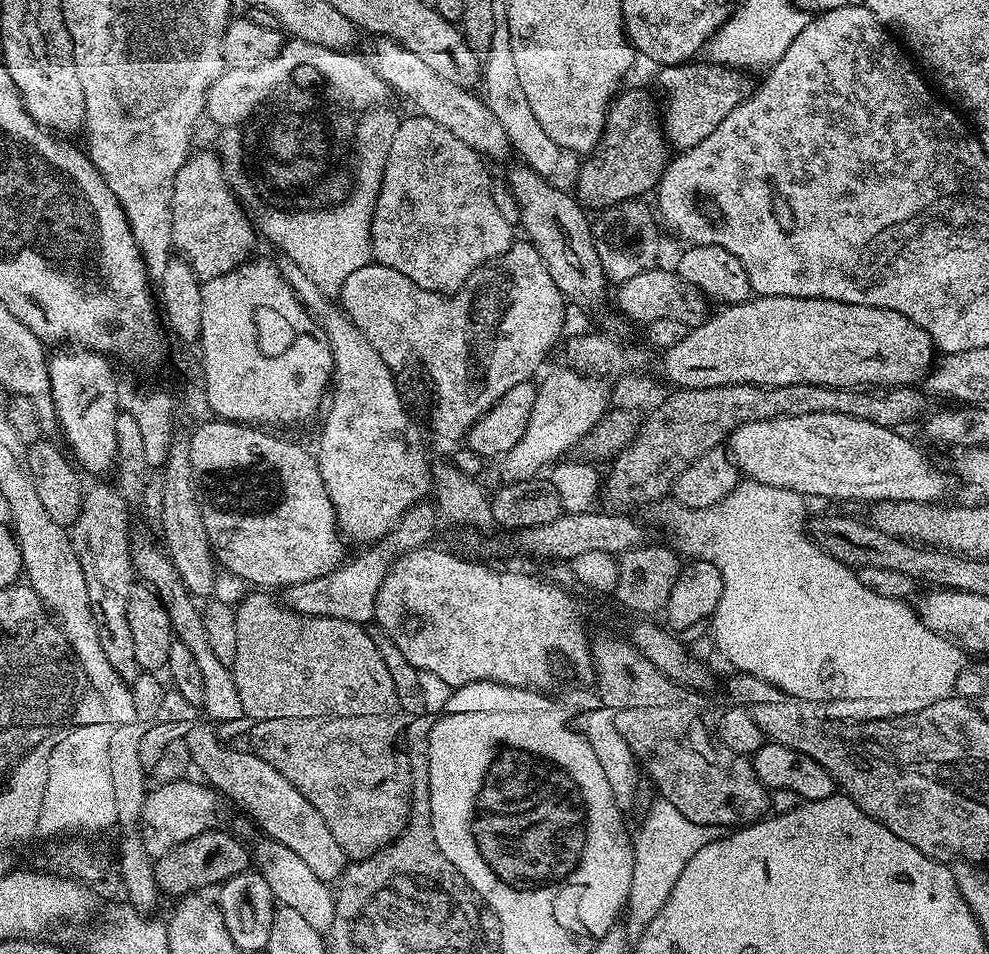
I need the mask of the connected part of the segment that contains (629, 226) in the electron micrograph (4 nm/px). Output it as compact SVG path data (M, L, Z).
M638 198L628 200L626 203L605 209L599 215L601 217L595 219L593 225L595 249L598 250L604 275L613 283L619 284L629 280L645 268L655 268L659 263L660 228L653 209L650 206L649 209L644 203L646 202Z

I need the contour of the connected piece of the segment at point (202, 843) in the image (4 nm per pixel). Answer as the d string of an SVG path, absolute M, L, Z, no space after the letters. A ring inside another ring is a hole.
M209 830L174 846L164 856L155 857L152 865L154 882L165 897L179 898L199 893L200 888L212 888L249 871L250 848L236 836L221 830Z

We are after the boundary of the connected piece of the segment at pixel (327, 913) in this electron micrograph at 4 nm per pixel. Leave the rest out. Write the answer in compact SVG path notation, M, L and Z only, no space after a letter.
M260 840L256 846L253 845L252 860L258 871L266 878L272 896L279 905L297 911L314 930L326 934L336 916L335 897L331 887L312 873L306 862L299 858L294 850L287 849L276 840Z

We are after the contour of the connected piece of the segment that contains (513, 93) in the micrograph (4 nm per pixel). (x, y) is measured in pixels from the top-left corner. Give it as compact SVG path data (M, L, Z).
M498 22L494 26L494 38L490 50L482 60L482 91L483 99L488 108L498 118L502 130L506 130L511 151L520 155L519 159L533 168L538 174L546 177L560 164L562 149L542 130L538 118L534 118L534 110L530 110L530 102L526 102L526 94L522 94L522 86L518 86L518 74L514 71L514 50L510 50L510 34L508 25Z

